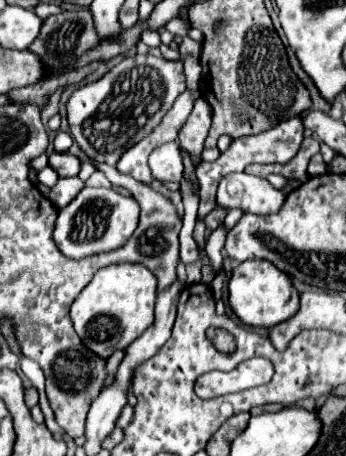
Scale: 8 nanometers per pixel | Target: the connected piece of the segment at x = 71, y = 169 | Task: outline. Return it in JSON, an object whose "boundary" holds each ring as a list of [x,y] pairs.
{"boundary":[[[54,152],[54,154],[50,154],[50,166],[60,176],[78,176],[78,172],[80,172],[80,160],[70,152]]]}

